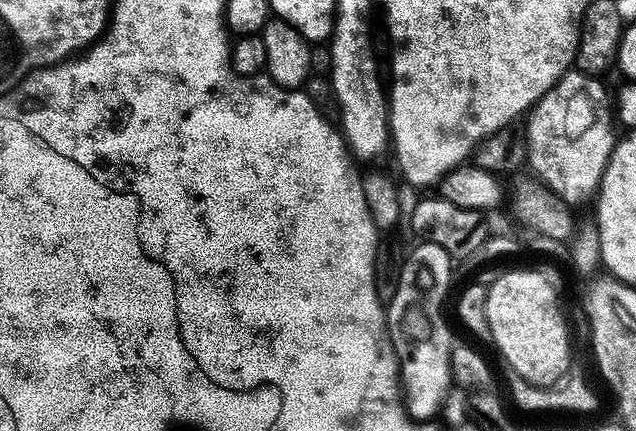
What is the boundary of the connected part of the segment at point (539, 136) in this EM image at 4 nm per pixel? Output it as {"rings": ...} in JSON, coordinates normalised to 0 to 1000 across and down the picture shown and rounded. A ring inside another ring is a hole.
{"rings":[[[906,158],[888,165],[858,218],[830,258],[832,285],[824,285],[825,334],[829,341],[829,385],[846,415],[884,459],[896,483],[907,483],[912,469],[940,448],[945,411],[967,336],[961,271],[961,218],[951,211],[943,179],[917,172]]]}

